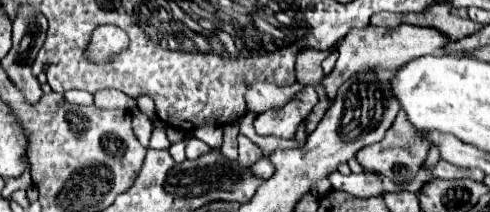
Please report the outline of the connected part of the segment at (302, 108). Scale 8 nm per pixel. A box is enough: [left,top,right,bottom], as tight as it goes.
[254,86,318,138]

